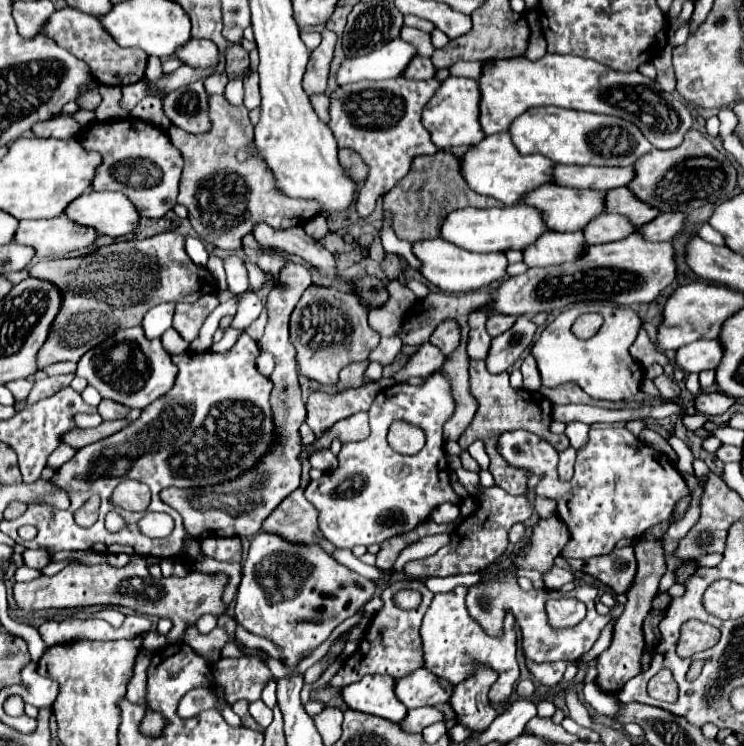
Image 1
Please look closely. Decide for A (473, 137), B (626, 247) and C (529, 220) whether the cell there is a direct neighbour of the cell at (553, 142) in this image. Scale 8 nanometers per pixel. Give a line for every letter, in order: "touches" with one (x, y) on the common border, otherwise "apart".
A: apart
B: apart
C: apart

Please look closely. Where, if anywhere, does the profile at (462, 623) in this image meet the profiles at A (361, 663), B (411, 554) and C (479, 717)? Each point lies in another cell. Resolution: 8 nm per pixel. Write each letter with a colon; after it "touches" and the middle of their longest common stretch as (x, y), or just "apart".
A: touches (419, 631)
B: apart
C: touches (489, 687)

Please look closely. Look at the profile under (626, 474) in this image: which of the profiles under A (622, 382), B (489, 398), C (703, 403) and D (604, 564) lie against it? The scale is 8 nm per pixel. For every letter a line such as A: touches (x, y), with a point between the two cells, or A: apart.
A: apart
B: touches (525, 430)
C: apart
D: touches (590, 557)

